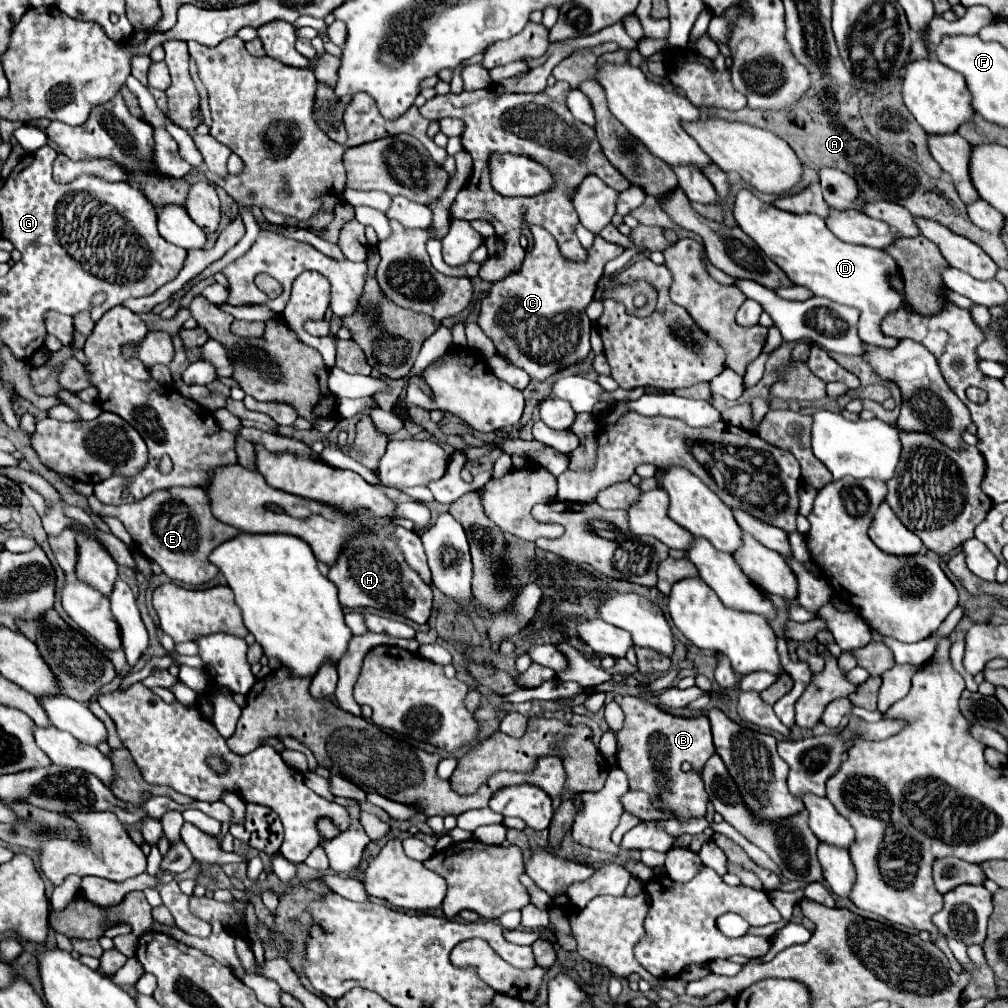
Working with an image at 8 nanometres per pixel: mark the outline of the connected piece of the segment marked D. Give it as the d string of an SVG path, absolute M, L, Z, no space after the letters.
M747 188L739 190L735 196L733 218L793 284L809 288L815 296L859 308L859 338L871 346L885 348L885 334L879 330L879 324L885 314L903 306L901 294L887 284L889 272L897 272L897 264L891 256L883 250L841 242L837 236L831 236L823 218L815 214L783 212L773 204L761 202Z

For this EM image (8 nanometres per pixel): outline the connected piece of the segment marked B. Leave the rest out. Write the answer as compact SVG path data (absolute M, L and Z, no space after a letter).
M615 696L617 704L625 712L623 730L617 732L617 764L625 770L631 790L643 790L651 796L657 808L667 806L679 820L691 816L705 816L707 792L699 772L683 772L681 764L691 762L697 770L715 752L711 740L709 718L705 714L697 718L673 716L641 696Z

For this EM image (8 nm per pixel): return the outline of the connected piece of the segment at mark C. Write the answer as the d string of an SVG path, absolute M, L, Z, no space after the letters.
M531 226L529 230L533 246L525 248L521 268L491 284L489 294L481 300L477 324L509 364L523 368L533 380L545 380L589 354L591 320L587 318L585 308L593 300L605 264L623 254L625 248L595 236L595 242L587 250L587 258L575 262L563 258L555 238L547 230L541 226Z

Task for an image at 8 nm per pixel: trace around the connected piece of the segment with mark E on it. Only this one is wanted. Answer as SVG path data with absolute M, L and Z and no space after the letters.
M167 488L155 490L147 498L121 506L105 506L95 496L89 496L89 506L99 516L115 516L123 522L125 530L131 534L139 552L155 560L171 580L181 580L185 584L205 584L217 576L217 568L209 562L211 550L215 550L225 540L239 534L237 528L227 526L213 518L211 506L207 504L203 488Z

